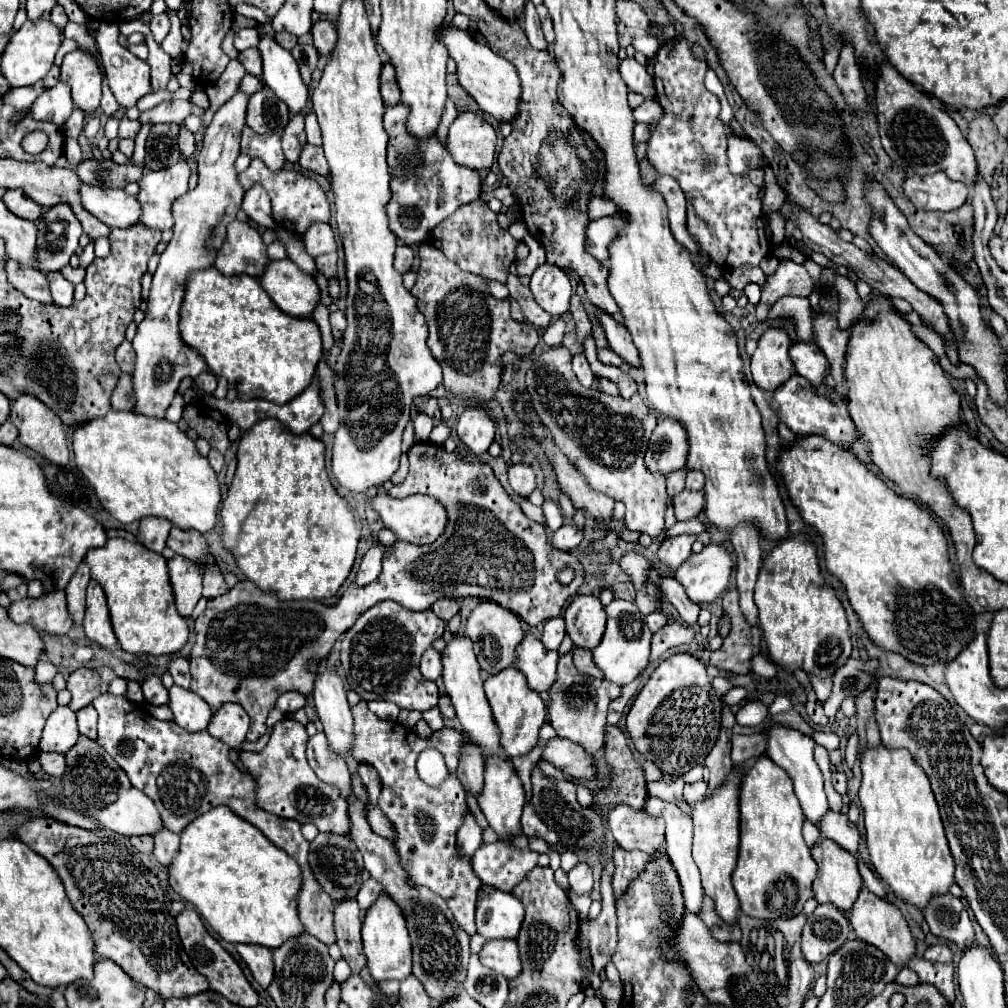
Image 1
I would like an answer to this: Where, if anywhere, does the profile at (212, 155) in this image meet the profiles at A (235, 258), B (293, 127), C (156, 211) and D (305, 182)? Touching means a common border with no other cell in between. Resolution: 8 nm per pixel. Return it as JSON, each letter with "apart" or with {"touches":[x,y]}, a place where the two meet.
{"A":{"touches":[223,242]},"B":"apart","C":{"touches":[171,207]},"D":{"touches":[240,183]}}

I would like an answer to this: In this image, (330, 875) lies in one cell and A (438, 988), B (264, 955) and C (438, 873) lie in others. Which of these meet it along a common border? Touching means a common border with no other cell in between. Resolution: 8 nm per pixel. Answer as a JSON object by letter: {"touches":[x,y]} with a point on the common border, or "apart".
{"A":{"touches":[356,849]},"B":"apart","C":"apart"}

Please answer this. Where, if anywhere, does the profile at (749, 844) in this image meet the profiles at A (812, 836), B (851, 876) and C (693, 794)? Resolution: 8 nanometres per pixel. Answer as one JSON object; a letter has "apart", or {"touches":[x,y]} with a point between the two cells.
{"A":{"touches":[803,835]},"B":{"touches":[816,871]},"C":"apart"}

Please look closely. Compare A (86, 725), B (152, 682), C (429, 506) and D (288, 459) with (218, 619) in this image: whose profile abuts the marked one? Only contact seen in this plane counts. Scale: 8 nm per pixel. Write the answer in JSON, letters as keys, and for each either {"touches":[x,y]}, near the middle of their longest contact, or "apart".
{"A":"apart","B":"apart","C":{"touches":[440,505]},"D":{"touches":[277,597]}}

